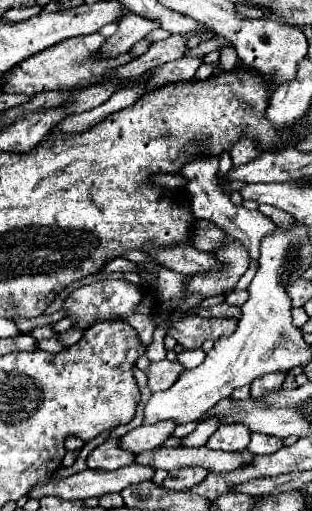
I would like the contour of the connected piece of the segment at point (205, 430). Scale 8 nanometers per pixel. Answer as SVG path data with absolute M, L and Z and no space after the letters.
M209 416L203 422L199 422L199 426L195 428L195 432L191 432L189 436L185 436L181 442L185 446L205 446L205 442L209 440L209 436L219 428L221 418L219 416Z

